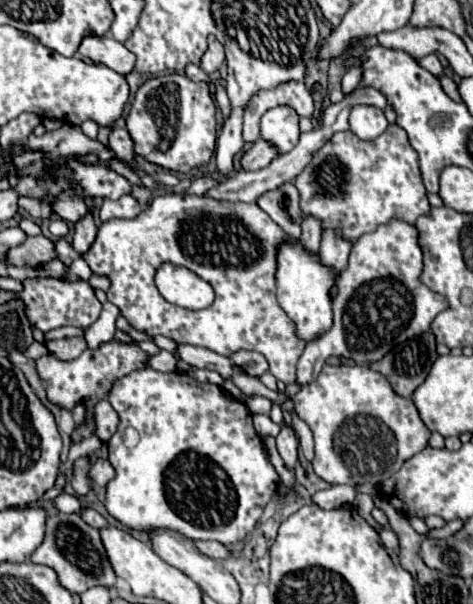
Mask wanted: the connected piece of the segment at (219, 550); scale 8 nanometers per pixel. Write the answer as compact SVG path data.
M196 541L196 547L204 553L204 555L208 555L208 557L212 557L212 559L226 559L228 555L230 555L230 551L222 545L222 543L218 543L218 541Z

